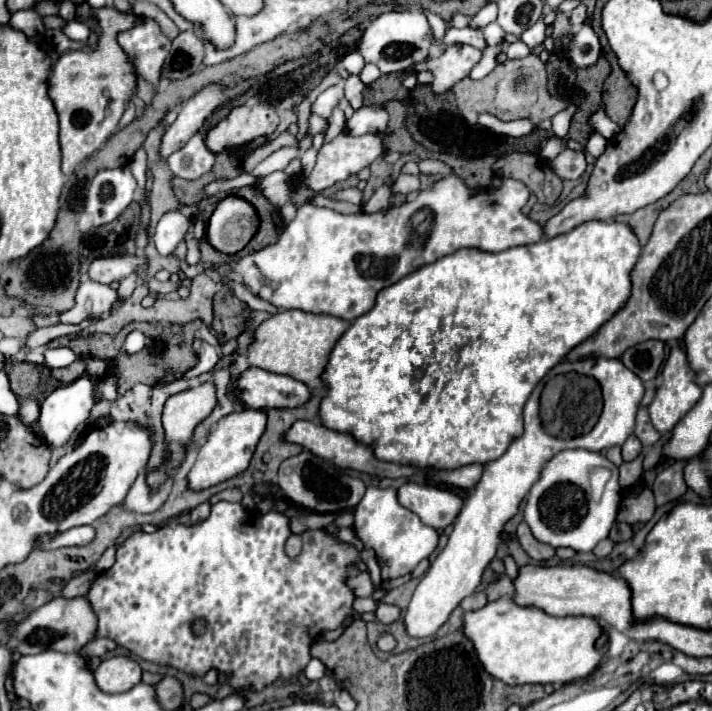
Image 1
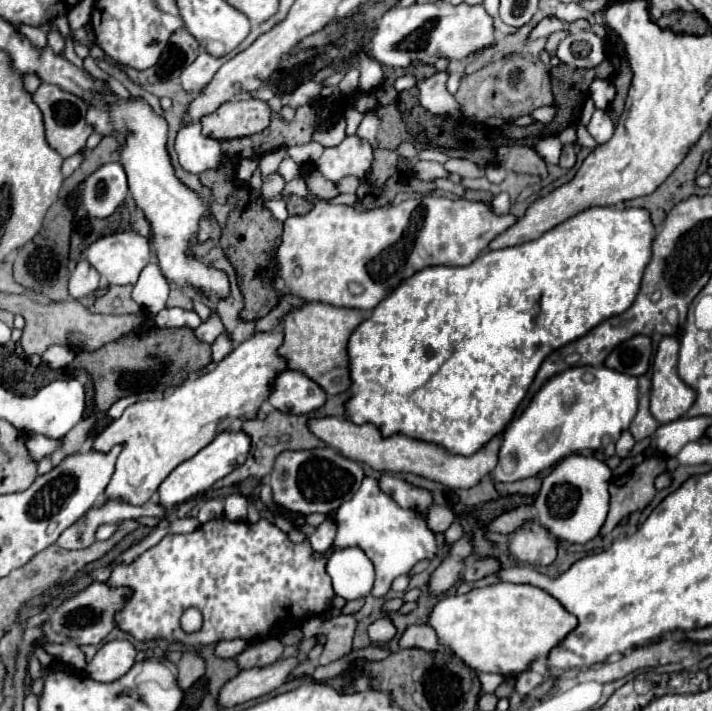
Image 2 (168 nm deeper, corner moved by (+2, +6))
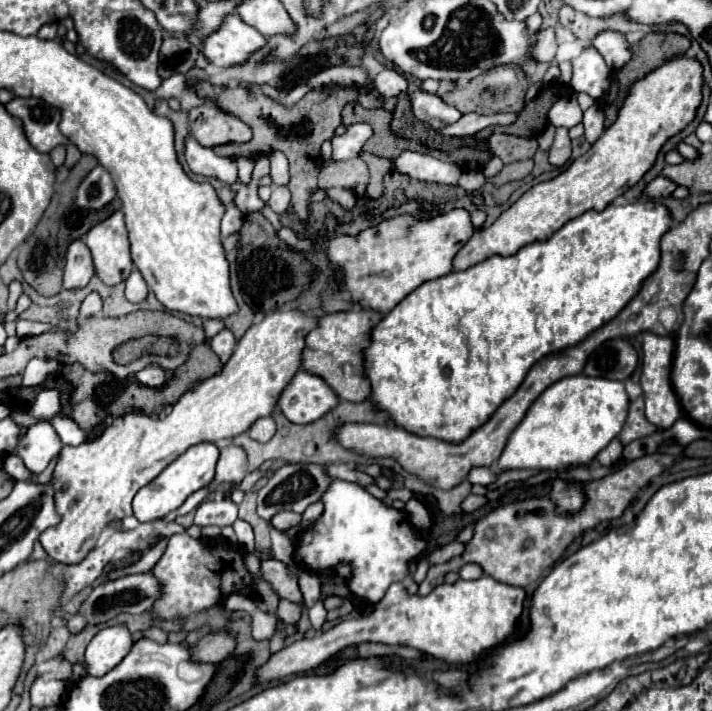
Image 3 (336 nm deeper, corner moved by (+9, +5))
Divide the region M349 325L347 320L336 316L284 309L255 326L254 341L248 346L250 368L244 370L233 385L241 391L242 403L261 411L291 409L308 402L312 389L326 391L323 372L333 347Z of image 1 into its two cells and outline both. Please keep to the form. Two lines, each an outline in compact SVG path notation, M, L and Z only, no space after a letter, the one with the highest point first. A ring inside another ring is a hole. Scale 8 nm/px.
M297 309L280 310L259 326L255 326L254 341L248 346L248 364L274 374L291 376L311 390L326 391L323 372L333 347L349 325L347 320L327 314L313 314Z
M256 367L244 370L233 387L241 391L240 399L246 407L261 411L298 408L312 396L303 382Z

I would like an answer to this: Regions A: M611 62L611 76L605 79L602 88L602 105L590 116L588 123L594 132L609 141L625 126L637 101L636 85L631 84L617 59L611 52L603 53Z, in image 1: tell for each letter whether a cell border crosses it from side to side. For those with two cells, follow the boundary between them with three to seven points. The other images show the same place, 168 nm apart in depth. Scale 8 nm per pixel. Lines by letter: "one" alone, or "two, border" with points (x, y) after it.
A: two, border (603, 104), (605, 112), (621, 127)

